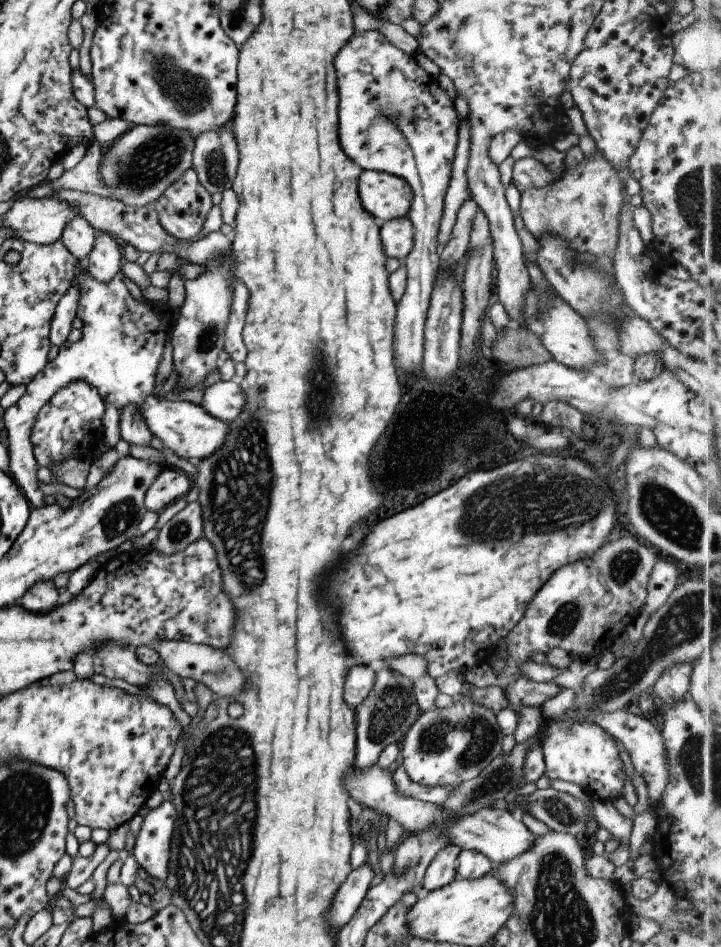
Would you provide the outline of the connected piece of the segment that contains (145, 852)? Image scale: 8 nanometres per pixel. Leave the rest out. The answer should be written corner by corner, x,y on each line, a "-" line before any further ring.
167,797
160,806
138,818
132,857
151,879
166,880
174,807

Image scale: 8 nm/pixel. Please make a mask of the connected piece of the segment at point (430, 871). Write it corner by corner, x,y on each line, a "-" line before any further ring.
445,845
427,866
420,886
425,890
435,891
451,883
456,874
459,852
456,845

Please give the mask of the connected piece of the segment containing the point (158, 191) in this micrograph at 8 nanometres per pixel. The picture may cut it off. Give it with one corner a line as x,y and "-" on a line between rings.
154,123
151,125
133,125
111,144
111,148
101,157
99,173
102,184
108,189
110,199
132,208
152,204
164,191
192,168
192,149
194,138
184,129
172,129
168,125

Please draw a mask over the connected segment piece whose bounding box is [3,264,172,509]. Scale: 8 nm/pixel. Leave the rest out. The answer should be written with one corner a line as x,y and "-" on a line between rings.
77,264
75,266
75,274
71,285
75,285
79,292
79,301
76,311
76,318
79,318
83,323
81,330
81,338
74,344
67,341
60,345
57,356
51,362
47,362
43,370
41,370
27,385
23,396
3,410
3,421
5,425
5,432
7,433
6,450
9,454
9,476
20,489
20,492
25,496
28,505
31,508
40,508
44,506
44,498
46,496
41,492
36,471
38,465
34,460
32,454
31,444
29,441
30,429
35,421
36,413
39,408
61,388
68,386
70,383
76,381
85,382
89,387
95,388
99,394
99,399
104,406
107,404
114,406
117,410
123,409
125,406
139,405
150,397
150,392
153,390
155,369
162,360
163,348
167,342
170,342
170,333
172,332
172,324
165,320
163,316
165,304
156,305
146,300
137,302
131,294
126,290
122,278
123,274
119,272
115,274
107,283
99,283
90,278
86,272
82,272
83,268

